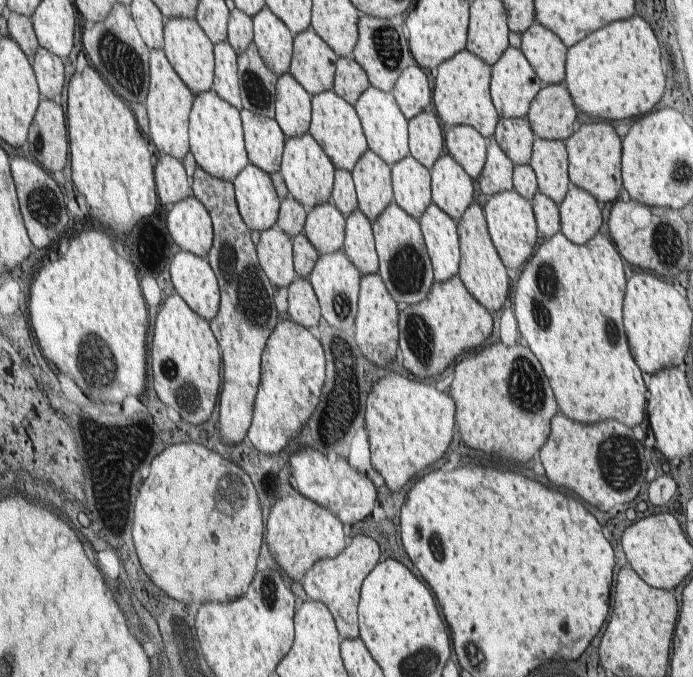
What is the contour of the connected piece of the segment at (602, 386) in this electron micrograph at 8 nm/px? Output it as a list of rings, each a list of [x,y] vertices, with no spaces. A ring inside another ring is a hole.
[[[558,232],[544,240],[530,264],[520,270],[511,299],[520,339],[541,361],[562,413],[580,424],[617,420],[628,428],[634,428],[644,420],[646,386],[640,374],[641,368],[636,366],[637,359],[629,348],[625,324],[622,324],[626,276],[618,251],[610,238],[600,232],[584,246],[574,244],[569,237]]]

